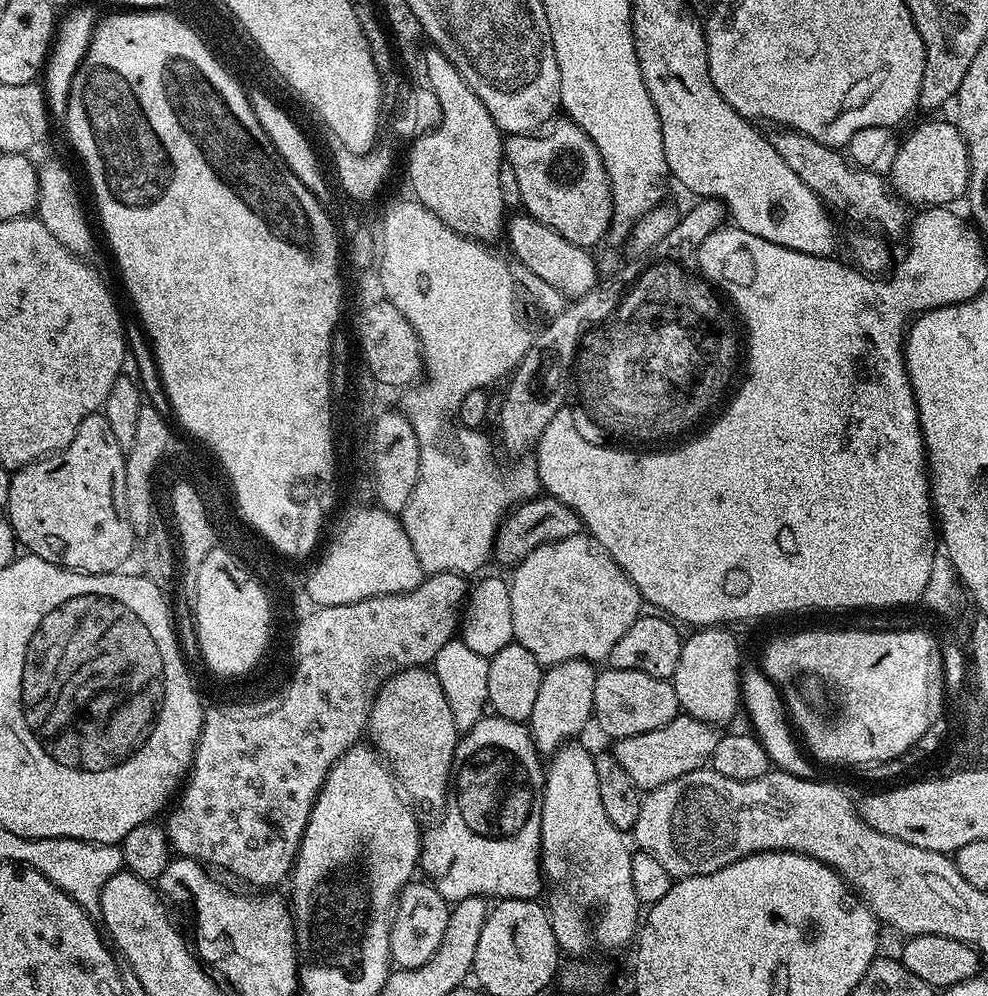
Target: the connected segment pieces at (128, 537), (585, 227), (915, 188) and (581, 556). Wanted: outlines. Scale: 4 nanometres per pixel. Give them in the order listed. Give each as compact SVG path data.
M97 414L87 416L82 426L78 426L78 434L74 434L70 446L30 462L24 468L15 469L10 482L6 515L19 547L71 572L118 572L122 562L130 557L132 549L138 544L125 512L125 453L125 448L118 446L118 438L114 438L114 433L110 431L110 422L106 422L102 414Z
M571 122L557 123L545 136L541 134L512 134L504 140L504 160L512 167L516 188L520 191L523 211L538 222L550 226L566 242L574 242L580 248L591 249L592 244L603 241L612 225L612 192L608 188L606 166L588 135Z
M951 119L928 120L900 144L892 156L890 187L901 200L915 206L952 206L968 191L970 162L964 135Z
M587 534L538 546L513 572L508 585L514 614L512 638L526 646L542 666L567 660L607 661L614 642L642 614L634 582Z

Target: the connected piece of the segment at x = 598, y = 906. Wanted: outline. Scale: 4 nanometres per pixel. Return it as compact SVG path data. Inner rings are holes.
M580 742L563 744L551 753L546 764L546 775L540 798L540 866L546 881L546 907L552 920L556 946L561 953L572 958L584 958L587 952L597 948L600 952L616 952L633 943L642 916L642 905L634 894L634 882L630 879L630 862L633 849L628 848L625 833L618 830L606 818L602 807L602 794L598 790L596 756L588 753Z

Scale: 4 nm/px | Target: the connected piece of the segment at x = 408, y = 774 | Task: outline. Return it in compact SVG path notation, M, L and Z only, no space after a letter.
M421 666L389 675L372 697L366 736L372 739L371 747L394 769L395 779L409 801L443 809L450 792L458 733L435 671Z

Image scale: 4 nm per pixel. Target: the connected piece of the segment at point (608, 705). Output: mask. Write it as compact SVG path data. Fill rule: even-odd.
M605 667L594 682L594 724L597 724L613 741L627 736L646 734L666 726L675 716L681 715L678 694L674 694L671 679L654 678L642 670L622 670Z

